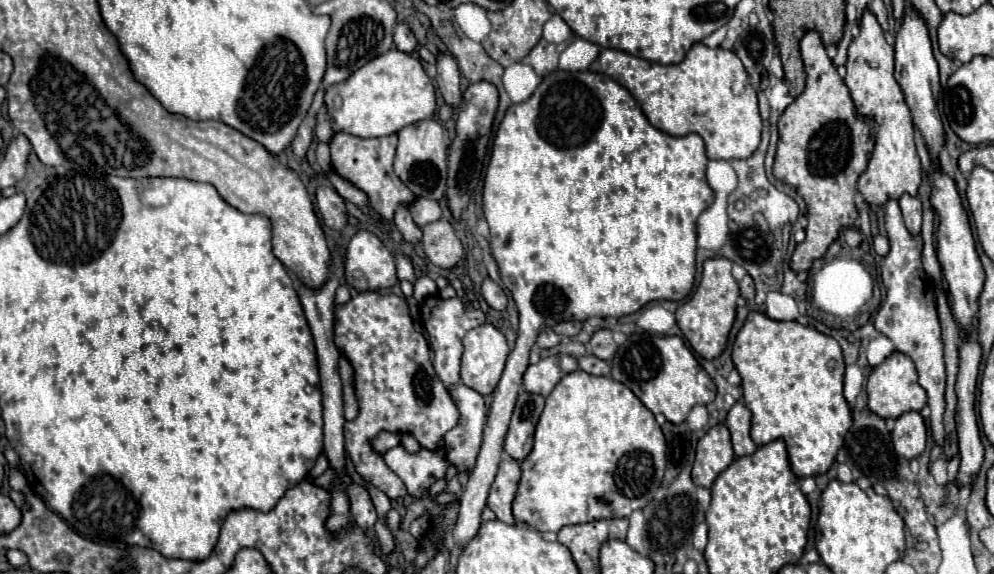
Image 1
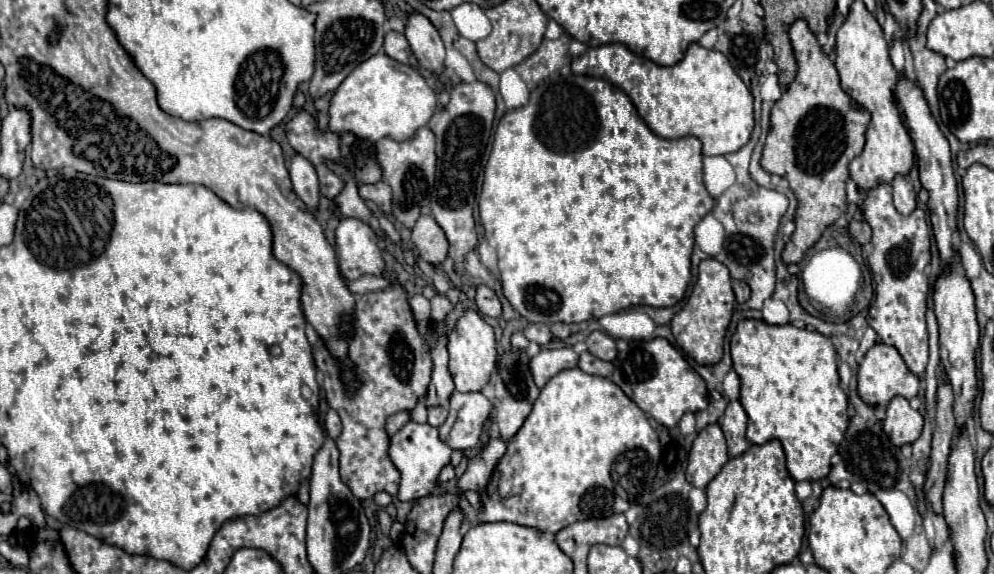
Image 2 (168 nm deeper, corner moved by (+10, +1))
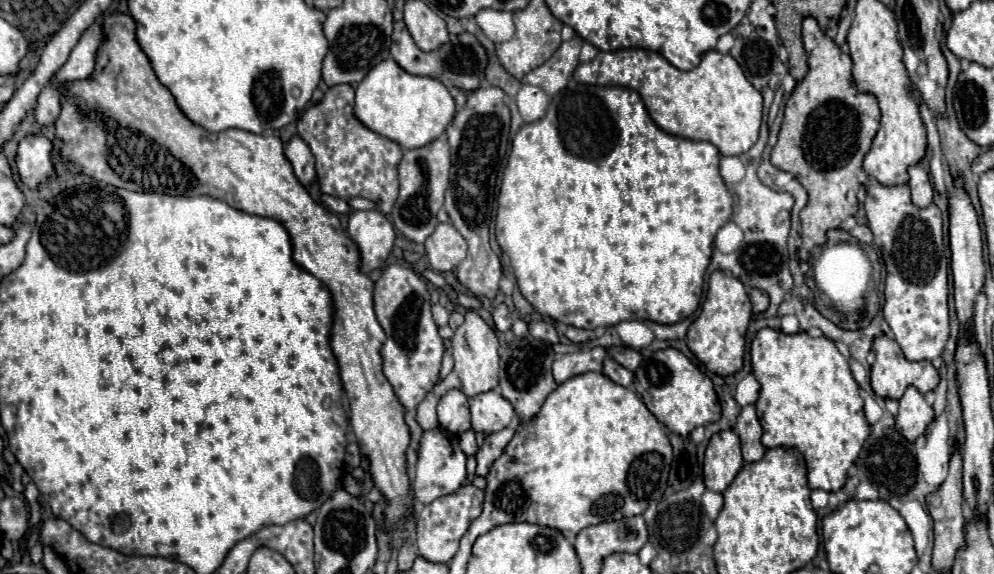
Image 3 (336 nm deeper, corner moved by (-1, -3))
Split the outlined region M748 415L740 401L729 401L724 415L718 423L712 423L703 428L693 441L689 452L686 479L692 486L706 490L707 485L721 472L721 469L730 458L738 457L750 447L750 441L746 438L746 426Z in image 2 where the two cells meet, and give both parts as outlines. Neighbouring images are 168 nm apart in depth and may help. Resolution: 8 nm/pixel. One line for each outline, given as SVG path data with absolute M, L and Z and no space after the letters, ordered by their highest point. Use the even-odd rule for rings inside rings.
M729 401L718 424L725 434L730 458L738 457L750 447L750 441L746 438L747 422L748 415L740 401Z
M718 423L707 425L698 433L688 456L685 470L687 481L692 486L706 490L709 482L730 459L726 437Z

